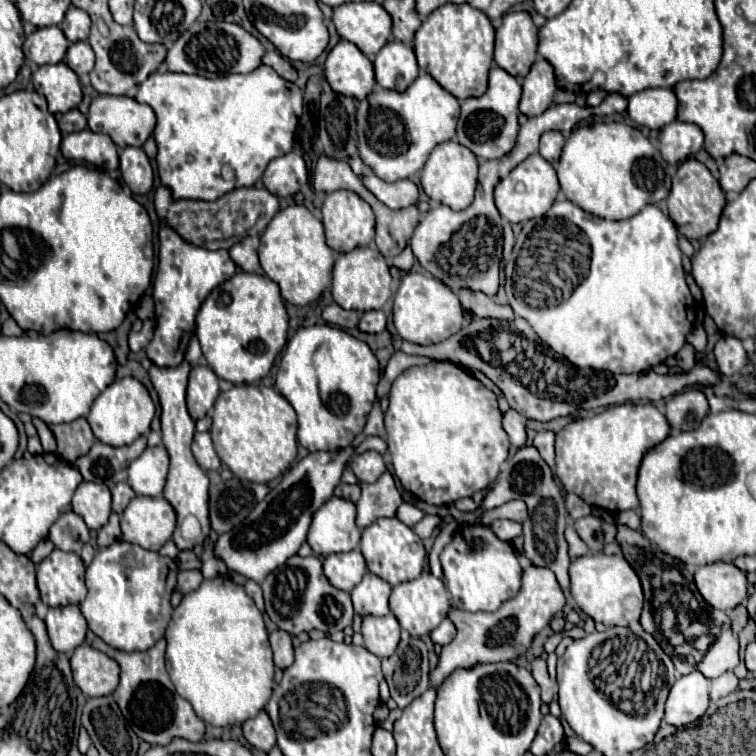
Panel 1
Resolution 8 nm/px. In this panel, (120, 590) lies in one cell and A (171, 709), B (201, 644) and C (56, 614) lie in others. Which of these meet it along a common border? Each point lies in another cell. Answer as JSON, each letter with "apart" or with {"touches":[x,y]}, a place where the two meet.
{"A":{"touches":[139,651]},"B":{"touches":[168,623]},"C":{"touches":[83,616]}}

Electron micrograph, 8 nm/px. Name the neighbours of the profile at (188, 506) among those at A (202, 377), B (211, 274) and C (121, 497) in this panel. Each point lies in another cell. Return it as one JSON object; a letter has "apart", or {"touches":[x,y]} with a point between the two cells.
{"A":{"touches":[185,395]},"B":{"touches":[168,366]},"C":"apart"}

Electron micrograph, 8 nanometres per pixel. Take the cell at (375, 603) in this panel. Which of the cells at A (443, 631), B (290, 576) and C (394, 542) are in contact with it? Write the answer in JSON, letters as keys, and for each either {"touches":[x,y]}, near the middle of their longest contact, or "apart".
{"A":"apart","B":{"touches":[352,604]},"C":{"touches":[380,577]}}

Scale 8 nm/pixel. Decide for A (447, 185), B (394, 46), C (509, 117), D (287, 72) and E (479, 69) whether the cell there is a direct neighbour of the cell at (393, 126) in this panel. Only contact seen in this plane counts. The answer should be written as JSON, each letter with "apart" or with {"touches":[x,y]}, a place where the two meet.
{"A":{"touches":[431,151]},"B":{"touches":[397,89]},"C":{"touches":[458,119]},"D":"apart","E":{"touches":[440,84]}}

